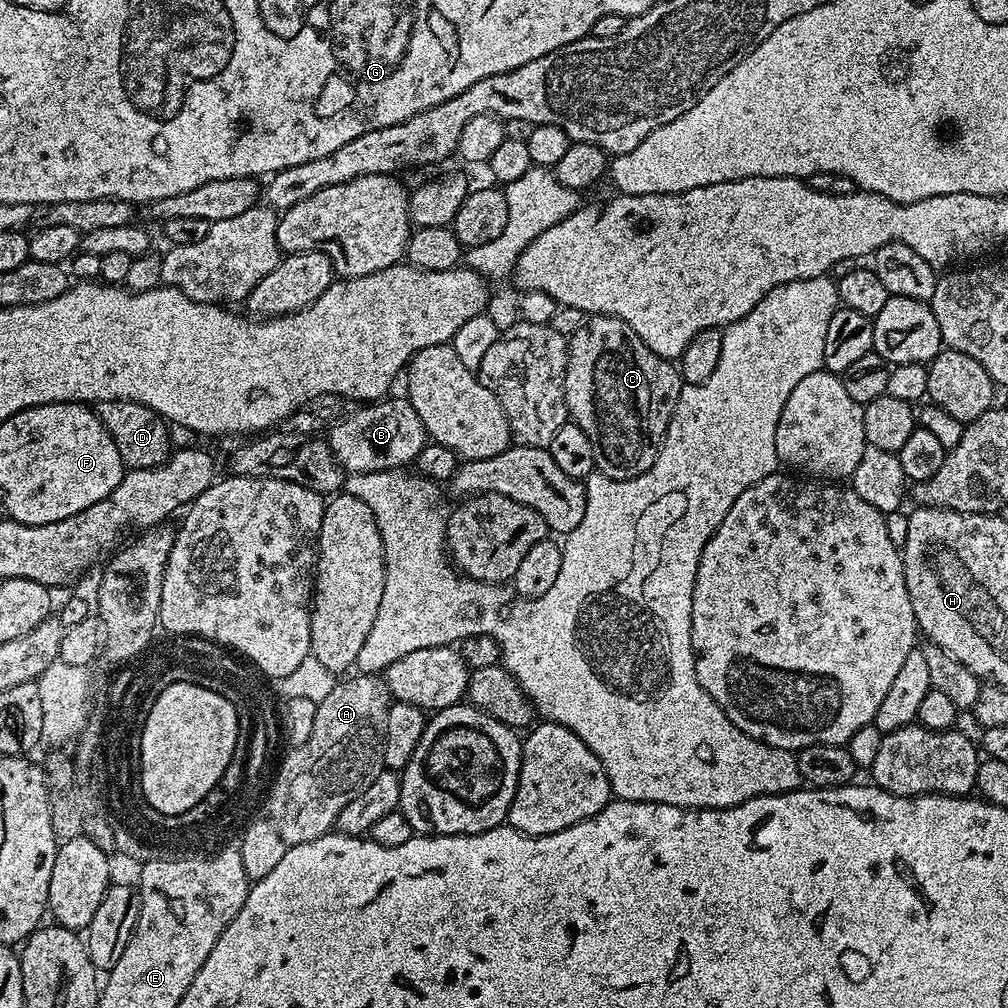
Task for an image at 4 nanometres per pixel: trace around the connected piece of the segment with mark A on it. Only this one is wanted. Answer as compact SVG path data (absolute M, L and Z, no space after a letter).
M355 674L349 680L336 684L324 692L322 702L317 704L314 714L314 730L302 746L292 748L289 756L279 761L280 773L274 788L268 792L271 799L268 819L282 834L282 842L290 846L302 842L314 842L328 835L336 827L338 814L364 792L368 781L378 772L385 771L384 733L388 730L390 697L383 679L372 674Z

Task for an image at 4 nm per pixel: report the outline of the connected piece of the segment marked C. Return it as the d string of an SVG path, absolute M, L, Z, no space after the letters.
M589 315L579 330L570 337L568 369L564 375L564 397L568 415L590 438L594 446L596 471L606 474L612 480L629 480L654 466L674 406L680 397L682 377L680 369L673 361L662 358L626 326L613 316Z

